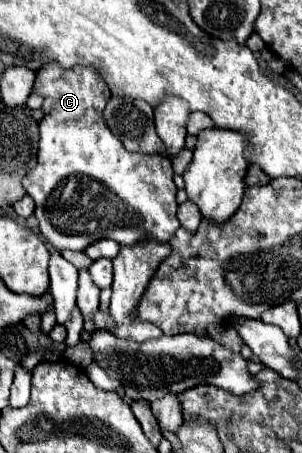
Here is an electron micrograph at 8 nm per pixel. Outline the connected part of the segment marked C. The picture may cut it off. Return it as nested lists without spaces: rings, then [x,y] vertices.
[[[50,62],[50,66],[42,66],[40,72],[36,72],[36,84],[34,84],[34,90],[40,92],[44,96],[44,104],[42,104],[42,110],[46,112],[42,122],[40,122],[40,146],[38,146],[38,164],[36,168],[32,168],[24,178],[22,178],[22,186],[24,190],[34,198],[36,202],[36,220],[38,220],[38,228],[40,228],[40,234],[56,248],[56,250],[74,250],[74,252],[84,252],[86,246],[102,240],[102,238],[110,238],[114,242],[118,242],[120,246],[134,246],[134,244],[140,244],[140,242],[146,242],[146,240],[156,240],[160,244],[168,244],[170,238],[176,234],[176,230],[180,228],[180,222],[176,218],[176,184],[172,180],[172,162],[162,156],[162,154],[140,154],[140,152],[128,152],[122,142],[110,132],[110,128],[106,126],[104,118],[102,118],[102,110],[106,106],[106,102],[110,100],[110,90],[106,86],[106,82],[98,76],[98,72],[92,68],[92,66],[76,66],[76,68],[70,68],[70,70],[64,70],[60,68],[56,62]]]

